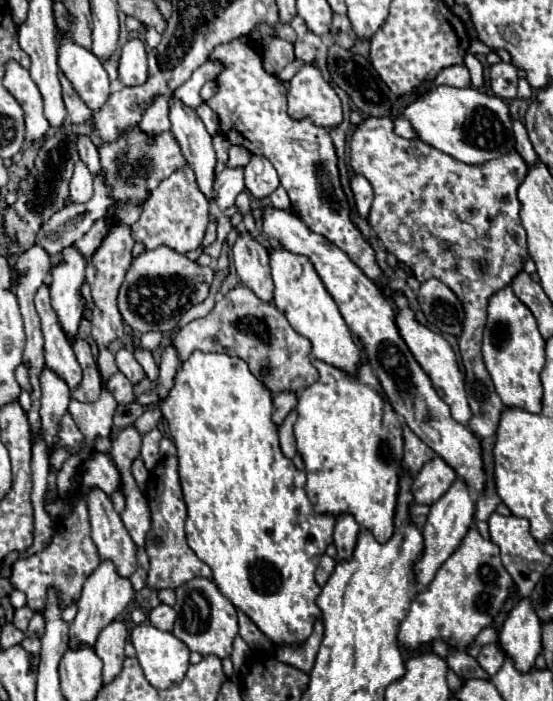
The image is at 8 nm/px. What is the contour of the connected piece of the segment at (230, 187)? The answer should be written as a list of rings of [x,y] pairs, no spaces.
[[[224,168],[214,182],[216,190],[216,204],[220,210],[234,206],[236,196],[244,190],[244,168]]]

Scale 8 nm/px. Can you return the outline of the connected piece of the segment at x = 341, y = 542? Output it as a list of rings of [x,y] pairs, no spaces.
[[[342,514],[336,518],[336,530],[334,530],[334,544],[338,548],[338,558],[348,560],[354,552],[356,538],[358,538],[360,526],[350,514]]]

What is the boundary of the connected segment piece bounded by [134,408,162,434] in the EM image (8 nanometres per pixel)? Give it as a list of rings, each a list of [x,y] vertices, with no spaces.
[[[154,408],[154,410],[150,410],[150,412],[144,412],[134,424],[136,424],[136,428],[140,430],[140,434],[146,434],[148,430],[152,430],[152,428],[158,424],[160,418],[162,418],[160,408]]]

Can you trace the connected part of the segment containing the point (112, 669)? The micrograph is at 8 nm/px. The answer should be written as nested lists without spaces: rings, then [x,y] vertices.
[[[118,620],[108,624],[98,636],[98,642],[96,642],[94,650],[96,650],[98,658],[104,664],[104,668],[102,668],[104,684],[112,682],[122,670],[122,664],[124,664],[124,658],[126,658],[124,656],[126,638],[128,638],[126,626],[122,622],[118,622]]]

